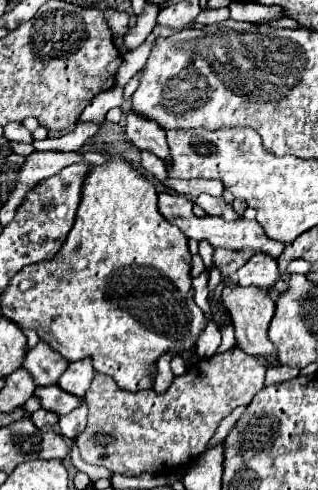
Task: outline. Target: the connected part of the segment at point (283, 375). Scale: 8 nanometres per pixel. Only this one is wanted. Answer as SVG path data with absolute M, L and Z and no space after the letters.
M281 365L281 367L271 367L271 369L267 369L267 373L265 373L265 385L285 383L285 381L289 381L289 379L293 379L293 377L297 377L297 375L299 375L299 369L295 369L295 367L285 367L285 365Z

